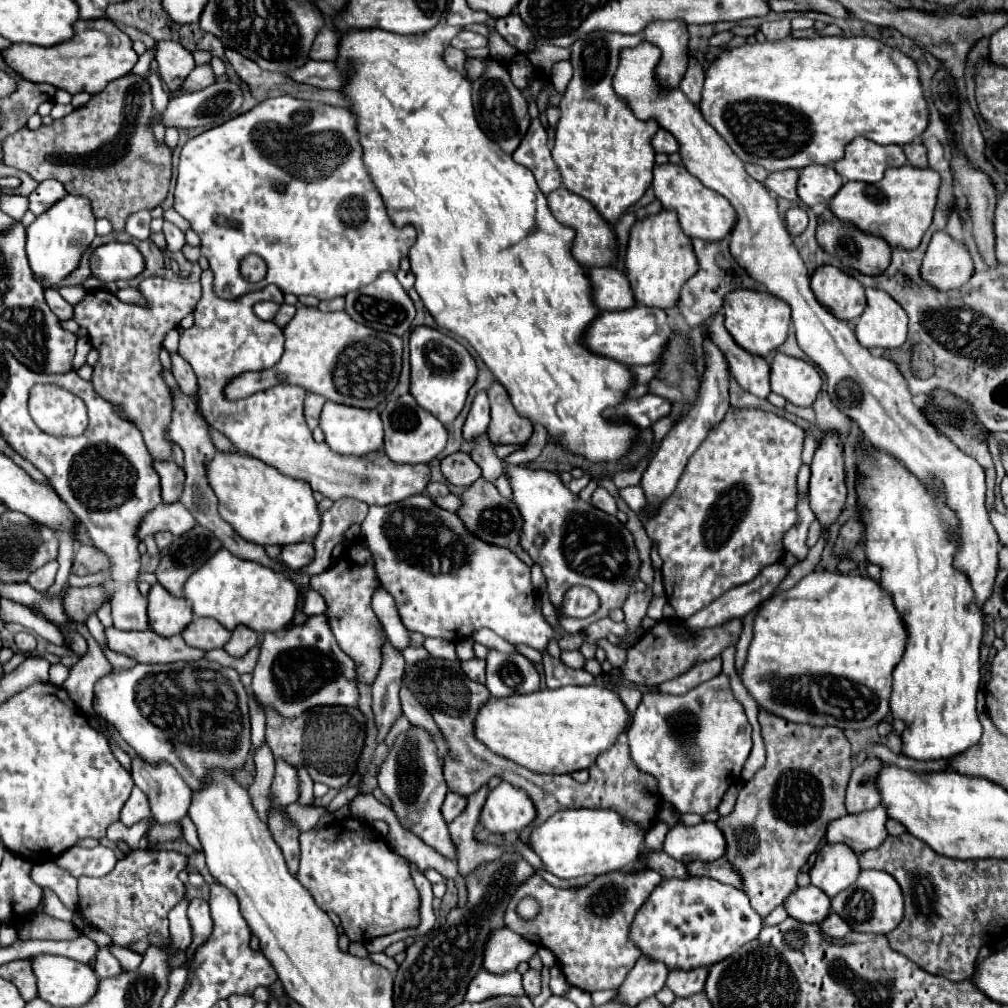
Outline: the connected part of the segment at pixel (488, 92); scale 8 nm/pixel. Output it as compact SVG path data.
M491 63L485 75L473 81L473 107L477 123L485 131L485 135L489 135L489 139L493 139L505 153L513 153L525 137L531 117L527 113L527 101L523 99L523 93L513 85L503 65Z

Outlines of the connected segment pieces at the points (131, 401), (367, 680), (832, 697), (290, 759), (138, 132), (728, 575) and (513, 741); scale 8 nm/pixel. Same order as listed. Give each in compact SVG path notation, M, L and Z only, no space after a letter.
M149 277L141 285L145 285L149 309L123 303L109 289L95 289L85 293L85 297L73 307L73 319L79 327L89 331L89 341L99 353L91 379L95 391L103 399L119 405L127 419L131 419L141 431L151 457L155 461L165 461L171 457L171 439L167 439L171 423L171 393L161 377L163 365L159 361L159 351L165 333L195 311L201 297L201 285L191 281L169 281L163 277Z
M361 539L347 545L325 573L315 575L315 579L311 579L311 589L319 591L325 597L325 603L327 603L325 617L327 617L327 623L331 625L331 631L341 651L347 653L351 659L355 659L357 679L359 683L365 683L365 685L371 685L375 681L383 661L381 649L383 649L383 643L387 643L383 625L371 607L371 597L379 587L381 587L381 581L375 571L373 555L367 549L367 543Z
M813 571L795 587L761 603L739 677L761 709L787 721L865 729L889 713L891 673L905 641L903 619L877 581L853 573Z
M333 707L333 719L313 719L313 713L305 713L299 719L283 719L277 711L265 711L267 733L265 741L273 753L273 759L283 759L293 767L303 767L313 781L325 783L333 789L347 787L355 773L357 759L365 739L365 719L355 707Z
M125 75L109 83L105 91L93 95L85 107L75 109L71 115L53 121L53 125L41 125L31 131L23 127L3 141L3 163L29 173L35 181L57 179L63 183L67 193L87 195L95 217L111 221L113 231L123 231L125 221L131 213L141 209L155 209L167 197L171 181L171 149L163 143L157 145L153 131L147 127L147 119L153 115L149 83L143 77Z
M729 409L727 419L691 455L675 495L663 503L655 519L647 519L647 535L659 545L667 601L683 621L731 587L755 579L763 567L783 559L783 535L797 523L797 473L801 469L805 433L795 423L757 409Z
M597 685L587 687L559 687L559 689L539 689L535 693L527 695L511 695L503 699L489 697L489 701L479 709L479 715L475 717L475 737L487 745L493 753L527 767L535 773L573 773L579 769L591 767L595 763L597 755L609 749L617 737L627 729L629 713L621 699Z

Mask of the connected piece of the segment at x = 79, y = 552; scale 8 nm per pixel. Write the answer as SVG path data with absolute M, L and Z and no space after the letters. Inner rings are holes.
M83 545L83 547L75 549L73 567L71 567L73 575L91 575L91 573L99 573L109 567L111 567L111 563L109 563L107 555L103 555L97 547Z

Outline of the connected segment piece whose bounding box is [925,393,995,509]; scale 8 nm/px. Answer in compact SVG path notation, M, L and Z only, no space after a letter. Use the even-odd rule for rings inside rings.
M937 393L933 395L933 405L929 409L925 409L925 415L931 417L933 425L937 425L937 429L941 433L945 433L947 437L951 437L953 443L957 443L961 447L963 453L967 453L969 457L977 459L981 463L981 467L985 469L985 475L987 475L987 509L993 507L993 487L995 487L995 467L993 467L993 461L991 461L991 453L987 449L987 429L983 429L975 417L971 415L971 411L967 411L967 407L963 407L963 403L955 403L955 399L951 399L949 395L943 395L943 393Z

